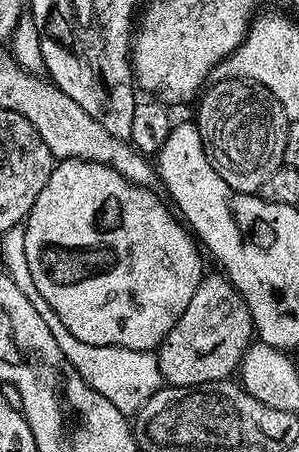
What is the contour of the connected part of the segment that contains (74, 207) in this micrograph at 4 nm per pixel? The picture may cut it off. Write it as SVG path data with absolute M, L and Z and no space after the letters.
M64 160L55 163L44 190L40 190L40 198L36 198L32 210L26 215L24 250L28 258L28 270L32 274L32 282L36 282L36 290L40 290L44 302L48 302L52 310L56 310L60 322L68 326L72 338L80 338L80 342L88 342L88 346L116 346L137 352L154 352L176 326L176 322L180 322L180 314L188 310L188 302L192 302L192 294L196 294L196 286L200 286L204 269L202 269L203 253L200 251L199 241L191 235L187 225L169 207L166 209L162 205L161 198L150 191L154 190L140 184L133 184L107 164L97 164L91 160Z

